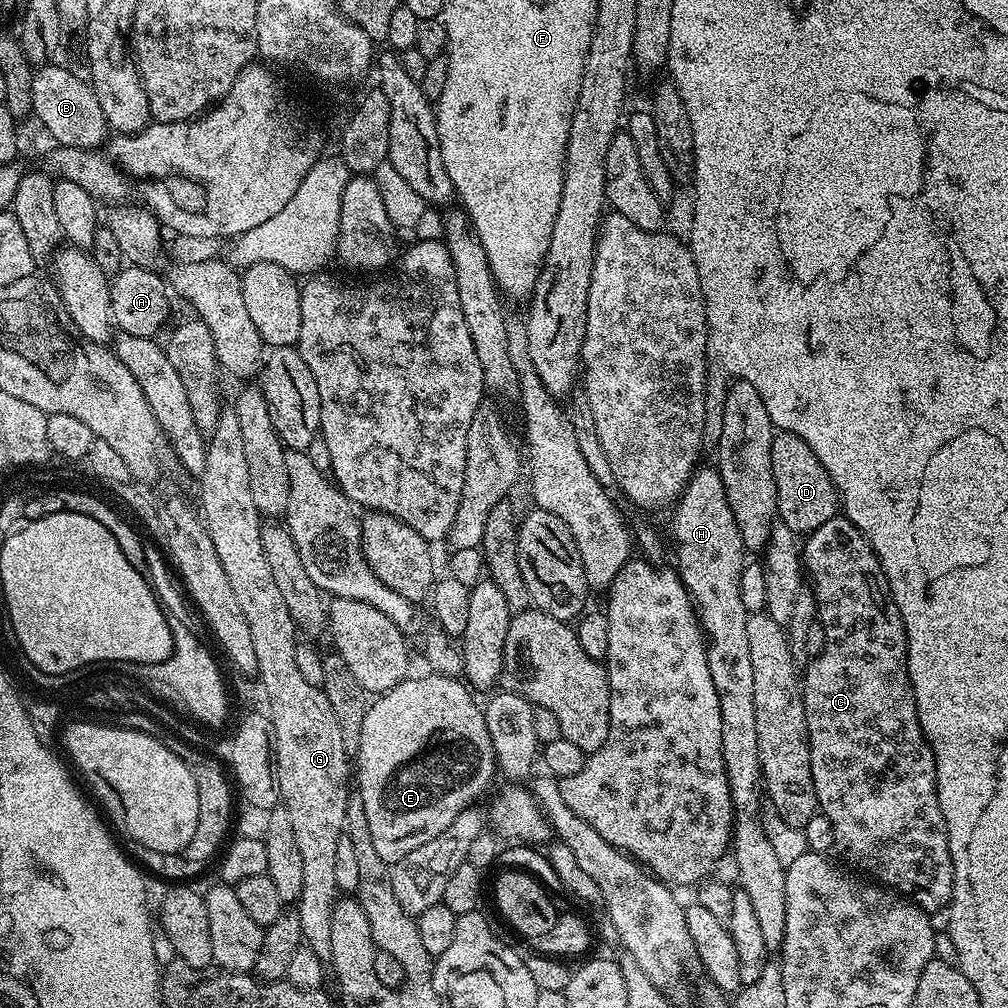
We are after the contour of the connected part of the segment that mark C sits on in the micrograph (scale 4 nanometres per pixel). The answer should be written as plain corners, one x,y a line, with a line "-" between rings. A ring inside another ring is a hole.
838,514
830,518
830,522
823,523
813,532
807,533
802,540
802,567
810,581
810,587
816,594
816,615
824,631
824,649
822,654
811,657
807,662
808,669
802,672
802,691
804,693
804,709
806,710
806,726
808,727
808,741
810,742
810,774
814,778
814,790
819,811
826,818
830,818
830,826
834,826
836,839
835,851
840,852
841,861
849,860
853,869
867,874
873,881
883,887
891,888
893,892
917,904
923,912
935,914
943,913
952,902
952,855
948,845
948,831
946,822
942,818
942,806
938,802
936,793
936,763
932,747
924,737
924,731
918,718
918,710
912,693
912,683
908,677
908,639
900,612
890,599
886,587
884,571
879,558
874,554
870,542
854,526
854,522

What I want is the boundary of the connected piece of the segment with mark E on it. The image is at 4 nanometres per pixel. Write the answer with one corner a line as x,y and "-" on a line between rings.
413,675
411,678
403,680
398,686
391,688
390,691
377,695
369,703
365,721
362,724
361,746
358,755
358,762
360,762
358,794
362,798
362,806
366,810
366,822
370,822
370,839
374,841
374,850
378,850
378,858
382,858
384,863
389,866
395,864
406,854
410,854
410,850
418,850
418,846
422,846
422,842
430,842
430,838
438,838
438,834
442,834
452,825
459,812
477,803
476,799
487,790
488,783
495,776
498,776
496,751
492,745
490,730
486,726
484,709
479,703
476,705
475,698
471,696
473,693
470,691
469,685
463,679
455,676
427,675

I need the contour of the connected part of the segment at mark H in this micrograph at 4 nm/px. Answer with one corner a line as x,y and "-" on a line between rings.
697,467
684,491
680,493
676,506
676,521
672,524
672,532
676,535
675,567
688,588
693,605
698,609
698,619
708,646
710,678
714,682
714,690
718,690
718,706
722,710
722,754
734,813
730,833
730,859
734,865
734,876
740,879
739,891
746,893
750,898
768,951
776,954
779,953
786,932
786,865
778,862
778,854
774,854
774,846
770,846
766,838
762,807
760,808
762,777
758,754
758,725
754,723
754,670
750,663
750,642
746,638
746,622
750,614
742,606
740,593
746,549
742,536
738,534
738,522
734,522
734,514
726,498
724,483
715,467

